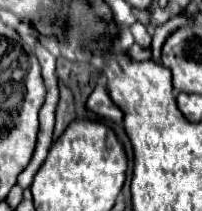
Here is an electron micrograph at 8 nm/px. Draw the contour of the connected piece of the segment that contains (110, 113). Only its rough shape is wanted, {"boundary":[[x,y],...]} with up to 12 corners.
{"boundary":[[97,85],[87,109],[103,119],[121,123],[123,113],[113,105],[105,85]]}

